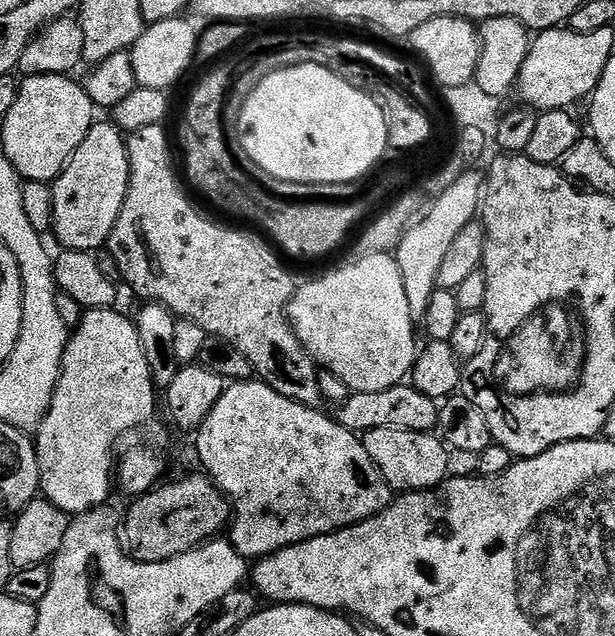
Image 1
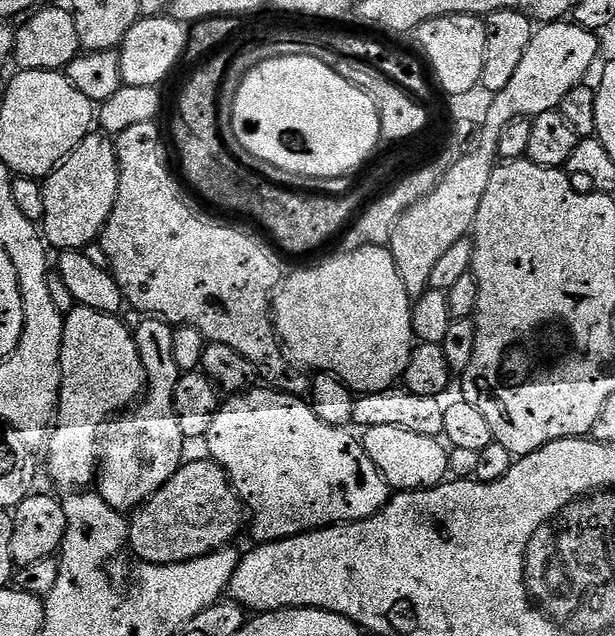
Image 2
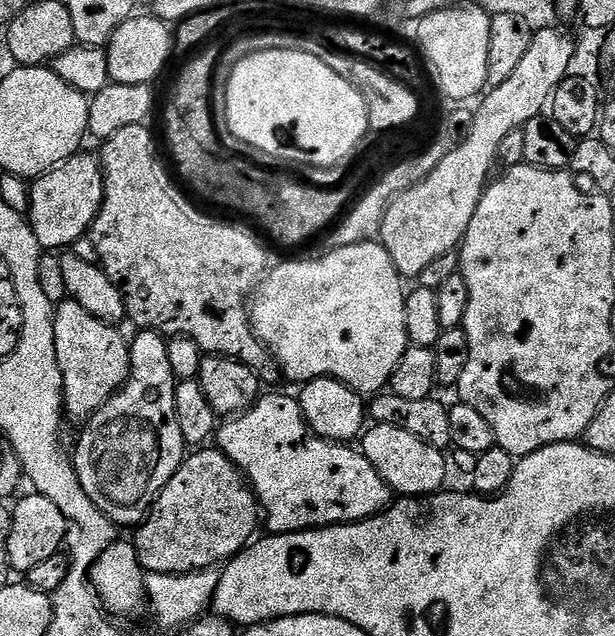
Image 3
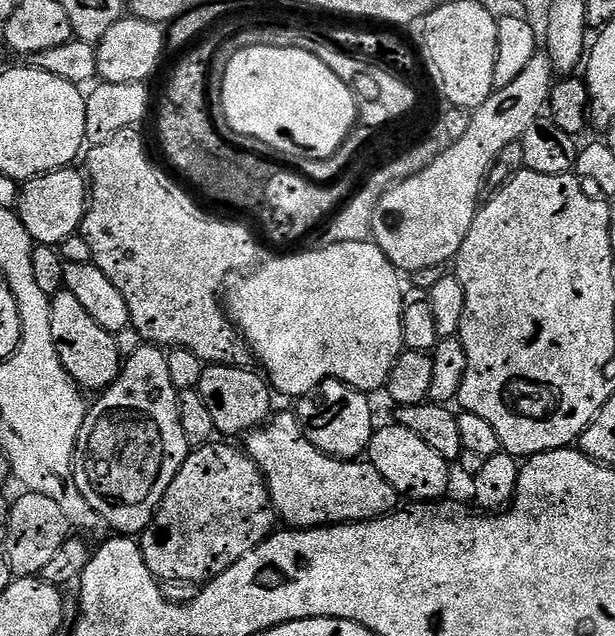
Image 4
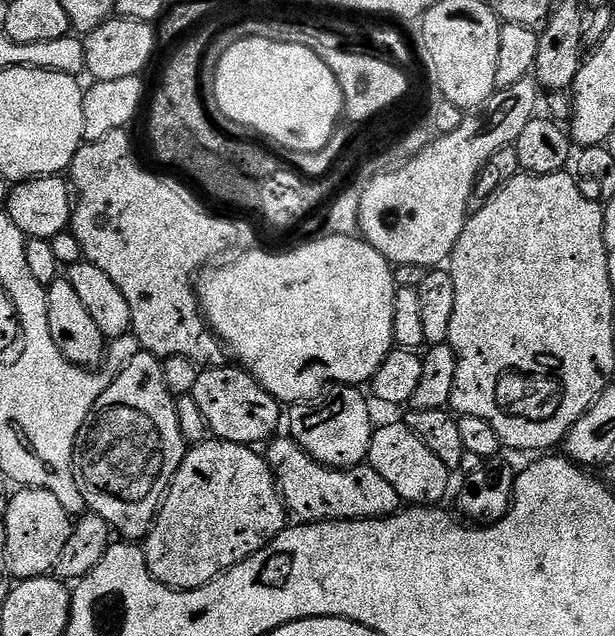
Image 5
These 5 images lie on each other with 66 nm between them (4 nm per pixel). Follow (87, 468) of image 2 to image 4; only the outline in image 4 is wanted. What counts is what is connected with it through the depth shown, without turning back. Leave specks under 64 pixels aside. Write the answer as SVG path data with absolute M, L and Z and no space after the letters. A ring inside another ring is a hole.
M61 290L52 297L50 334L54 334L54 346L58 350L62 366L81 389L103 390L119 378L122 348L117 337L111 332L102 330L102 326L98 326L98 322L94 322L94 318L86 314L82 302L78 302L78 298L74 298L74 294L70 291Z

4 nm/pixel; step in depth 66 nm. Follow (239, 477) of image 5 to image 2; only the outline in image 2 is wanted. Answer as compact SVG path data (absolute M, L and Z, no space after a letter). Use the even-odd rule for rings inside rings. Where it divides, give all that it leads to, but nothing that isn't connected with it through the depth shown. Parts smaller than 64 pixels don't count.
M203 458L204 460L192 460L180 465L180 469L172 475L166 482L166 486L162 486L154 493L145 504L141 504L139 508L135 509L131 513L130 523L126 528L126 544L132 552L137 556L137 561L145 564L181 564L187 560L193 560L194 558L202 558L206 554L211 552L217 552L220 548L227 548L233 543L232 539L240 532L240 527L245 527L246 524L246 509L243 504L240 503L240 495L232 488L232 483L229 482L228 476L224 473L223 468L219 468L217 464L210 458Z

